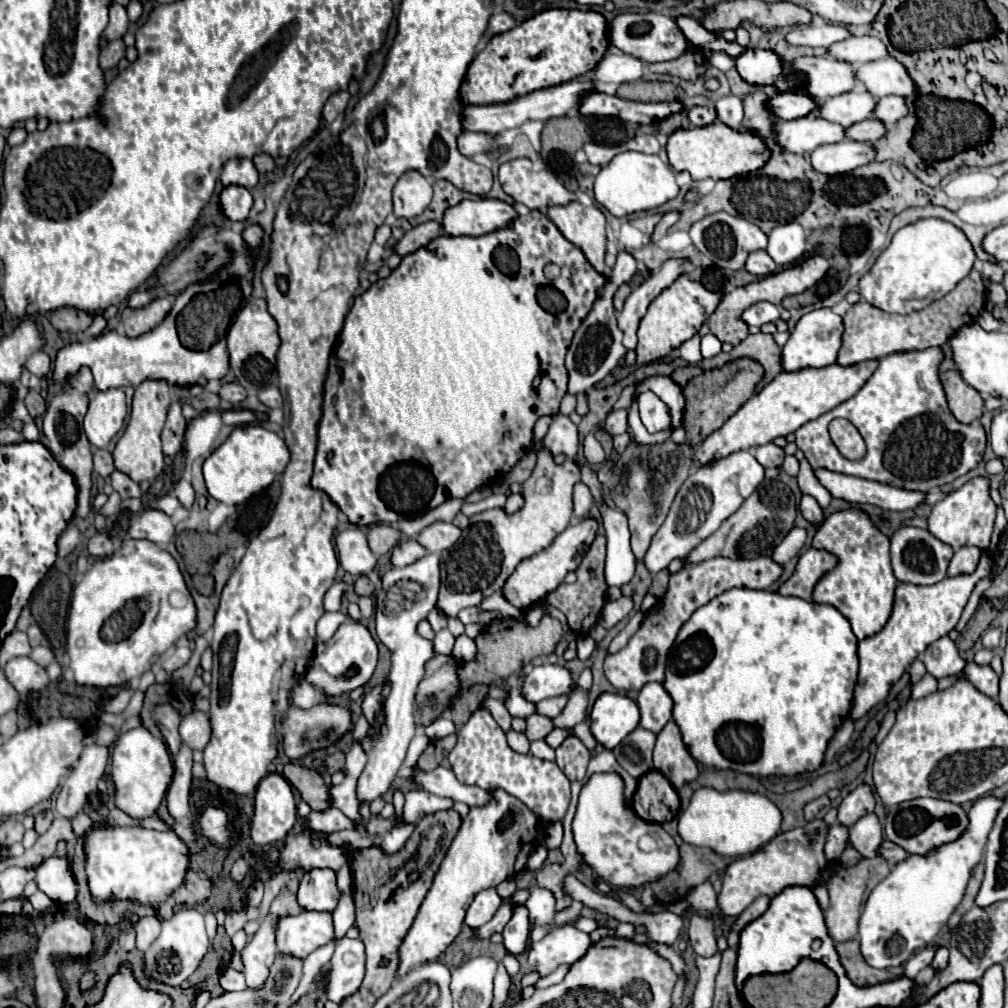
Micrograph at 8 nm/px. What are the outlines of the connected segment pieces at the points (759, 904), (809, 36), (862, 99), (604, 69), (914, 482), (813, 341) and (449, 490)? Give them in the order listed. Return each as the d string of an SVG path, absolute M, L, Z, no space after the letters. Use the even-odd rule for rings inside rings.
M759 896L751 906L745 908L745 912L736 919L736 922L732 925L729 933L729 947L737 948L739 943L739 934L743 929L743 926L747 926L749 922L753 922L755 918L759 918L767 908L769 908L769 902L771 898L769 896ZM736 936L736 938L734 938Z
M823 24L823 26L805 26L793 28L787 32L787 42L803 44L803 46L831 46L835 42L843 42L851 38L851 32L837 24Z
M859 84L855 90L843 96L835 96L825 104L821 104L817 108L817 114L821 114L825 120L843 124L847 128L861 120L875 118L875 106L877 106L877 98L869 94L865 86Z
M613 46L607 50L607 56L603 56L603 60L589 72L589 76L595 80L597 91L615 95L621 84L641 80L645 68L645 62Z
M927 348L927 352L905 352L899 356L885 356L879 360L879 366L875 374L865 382L865 386L849 400L839 404L837 408L829 410L827 414L819 416L817 420L807 422L801 426L795 436L797 436L797 446L803 450L807 462L811 464L813 470L825 468L831 472L839 474L849 474L849 476L859 476L865 480L875 480L881 484L889 484L895 488L905 488L905 490L921 490L929 492L931 488L943 486L947 482L953 482L955 478L967 474L973 470L985 450L987 434L981 428L979 422L975 424L959 424L955 416L951 416L947 408L947 400L939 382L939 362L943 360L941 348ZM835 418L847 418L863 436L867 444L867 456L861 460L847 460L841 456L837 446L829 438L829 422Z
M829 308L813 310L805 314L795 330L791 332L787 344L781 348L781 364L785 372L799 372L805 368L825 368L835 364L837 352L841 348L841 332L843 332L843 322L841 316L833 314Z
M531 210L527 216L519 216L519 220L515 220L515 226L511 226L511 228L503 228L503 230L499 230L499 232L491 232L491 234L479 236L479 238L473 238L473 236L439 236L439 238L431 240L431 244L427 244L427 246L415 250L413 254L407 254L407 256L403 258L403 262L399 264L399 268L395 268L395 270L391 272L389 278L377 280L367 292L363 292L361 296L355 298L355 302L353 302L353 306L351 306L351 310L349 310L349 314L347 314L347 318L345 318L345 320L347 320L347 326L343 326L343 330L341 330L341 334L339 334L337 348L335 348L335 352L333 352L333 356L331 356L331 362L329 362L327 374L329 382L325 382L323 416L321 416L321 422L319 422L319 444L317 444L315 474L313 474L311 484L313 484L317 490L323 490L323 492L331 498L331 502L333 502L335 506L339 506L339 508L347 514L347 518L349 518L351 524L355 524L355 526L371 526L371 524L377 524L377 522L387 522L387 524L391 524L391 522L397 522L399 518L415 518L415 516L421 516L423 512L437 508L439 504L443 504L443 502L449 500L449 498L465 498L465 496L469 496L473 490L477 490L477 488L481 488L481 486L489 486L489 484L493 484L499 476L505 476L505 474L525 456L525 452L533 446L533 424L537 422L537 418L541 418L541 416L555 416L555 414L559 412L559 402L561 402L561 398L565 396L565 392L567 392L565 352L567 352L567 348L569 348L569 344L571 344L571 340L573 340L575 330L579 328L579 324L583 322L583 318L585 318L587 312L591 310L591 304L593 304L595 298L597 298L597 290L599 290L603 284L605 284L603 274L595 272L595 268L591 268L591 264L587 264L587 258L583 256L583 252L579 252L579 248L575 248L575 244L571 244L571 242L555 228L555 224L551 224L551 220L547 220L547 216L541 214L539 210ZM501 244L511 246L511 248L517 252L517 256L519 256L521 268L519 268L519 276L515 276L515 280L509 278L509 276L505 276L505 274L501 274L501 272L497 270L497 266L493 264L493 258L491 258L491 256L493 256L493 250L495 250L497 246L501 246ZM547 264L557 264L557 266L561 268L559 278L549 280L549 278L543 274L543 268L545 268ZM547 284L553 286L553 288L557 288L563 296L567 296L567 310L565 310L563 314L557 314L557 316L547 314L547 312L537 304L537 298L535 298L537 288L539 288L539 286L547 286Z

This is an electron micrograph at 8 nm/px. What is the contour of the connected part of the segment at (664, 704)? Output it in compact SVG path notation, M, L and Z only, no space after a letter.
M649 682L641 688L639 698L637 698L639 710L641 710L641 720L639 726L643 726L649 732L661 732L665 724L671 720L671 708L673 700L669 692L665 690L663 684L659 682Z

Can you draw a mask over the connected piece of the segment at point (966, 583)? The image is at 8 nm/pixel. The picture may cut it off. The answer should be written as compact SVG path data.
M981 556L977 570L971 576L955 576L945 578L933 586L917 586L917 584L899 584L895 592L895 606L889 622L881 632L869 636L859 642L859 680L855 686L851 720L863 718L875 704L883 702L891 690L891 686L903 676L903 672L911 666L911 662L925 652L925 648L947 636L959 622L959 616L971 596L975 584L989 574L991 560L989 556Z

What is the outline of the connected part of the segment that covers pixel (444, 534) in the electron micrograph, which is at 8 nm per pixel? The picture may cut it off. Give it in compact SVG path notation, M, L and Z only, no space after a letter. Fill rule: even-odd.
M435 522L431 526L427 526L421 534L419 534L419 544L423 544L427 548L427 552L443 552L447 548L451 548L457 540L461 538L461 530L451 524L451 522Z

